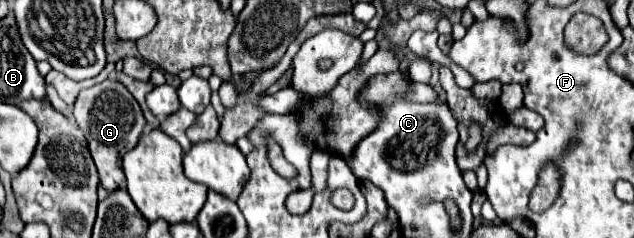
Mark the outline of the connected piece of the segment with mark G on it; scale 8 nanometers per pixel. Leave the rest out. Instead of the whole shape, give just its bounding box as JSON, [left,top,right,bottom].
[74,79,146,191]

